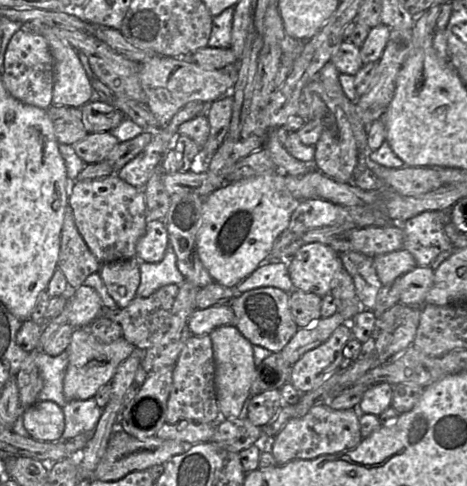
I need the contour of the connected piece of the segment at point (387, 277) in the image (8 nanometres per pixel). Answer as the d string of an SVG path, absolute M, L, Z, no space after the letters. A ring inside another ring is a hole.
M405 249L374 256L373 262L383 286L392 283L417 266L412 254Z

